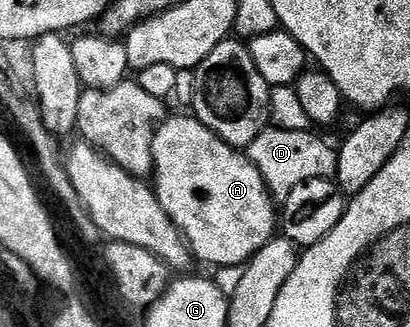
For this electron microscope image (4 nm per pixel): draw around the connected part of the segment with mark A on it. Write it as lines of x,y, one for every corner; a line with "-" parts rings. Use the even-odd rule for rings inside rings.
193,115
187,117
171,117
168,116
155,130
155,138
153,139
153,159
155,164
153,166
153,188
156,197
159,198
161,207
169,215
171,222
178,227
180,233
183,234
183,240
187,242
190,252
196,258
199,257
207,265
236,265
242,267
251,260
257,251
261,251
261,247
265,247
265,243
269,243
271,238
277,233
277,205
272,200
271,193
267,189
267,185
262,179
261,171
250,161
246,152
238,149
232,149
231,146
218,137
213,131
209,131
209,127
205,127

